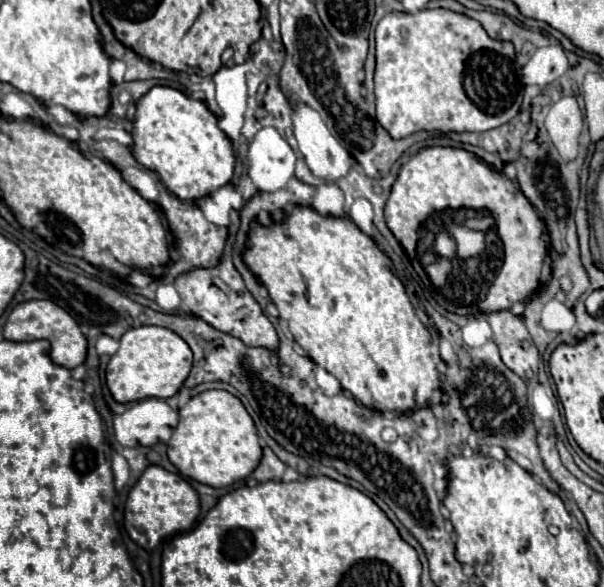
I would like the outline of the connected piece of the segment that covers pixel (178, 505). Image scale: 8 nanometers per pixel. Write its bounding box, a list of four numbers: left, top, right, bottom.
[125,465,199,551]

